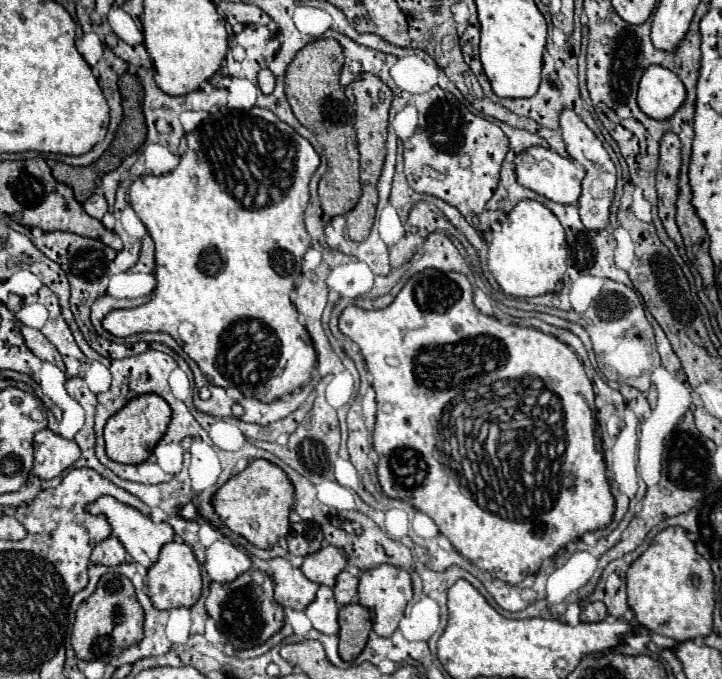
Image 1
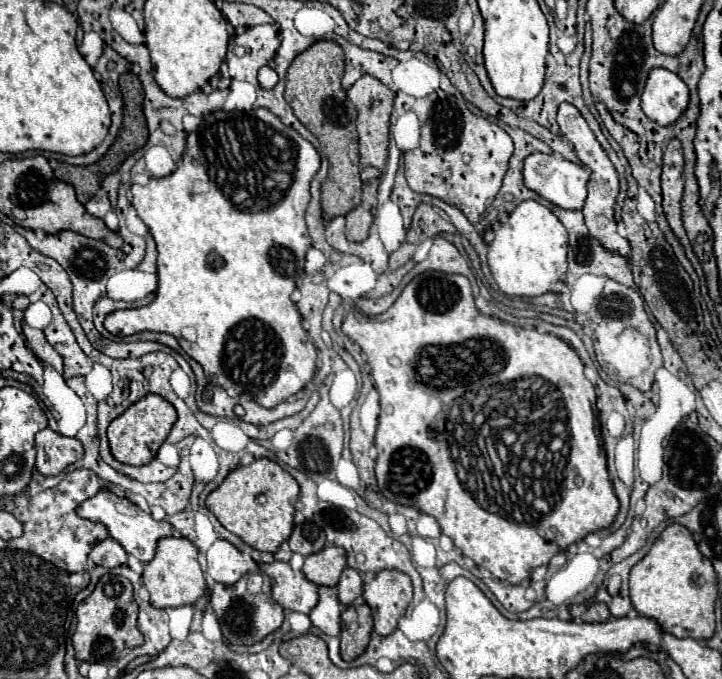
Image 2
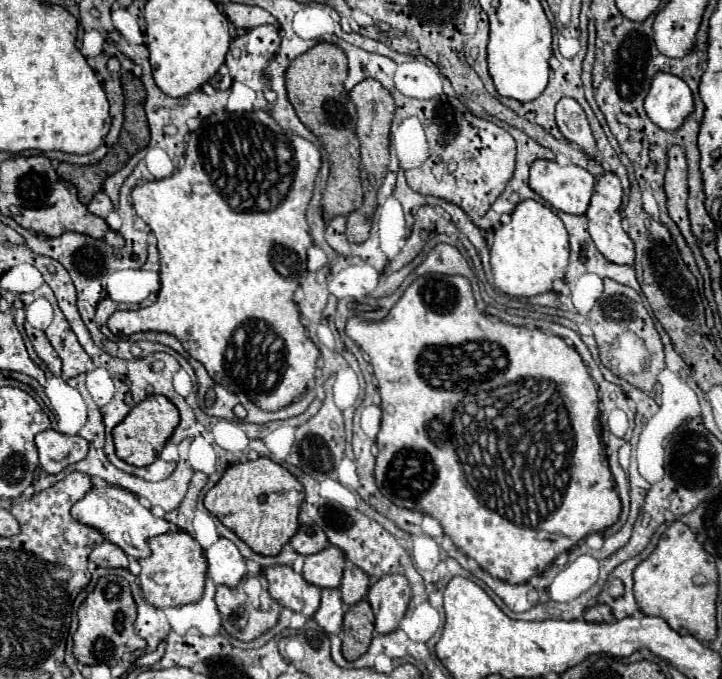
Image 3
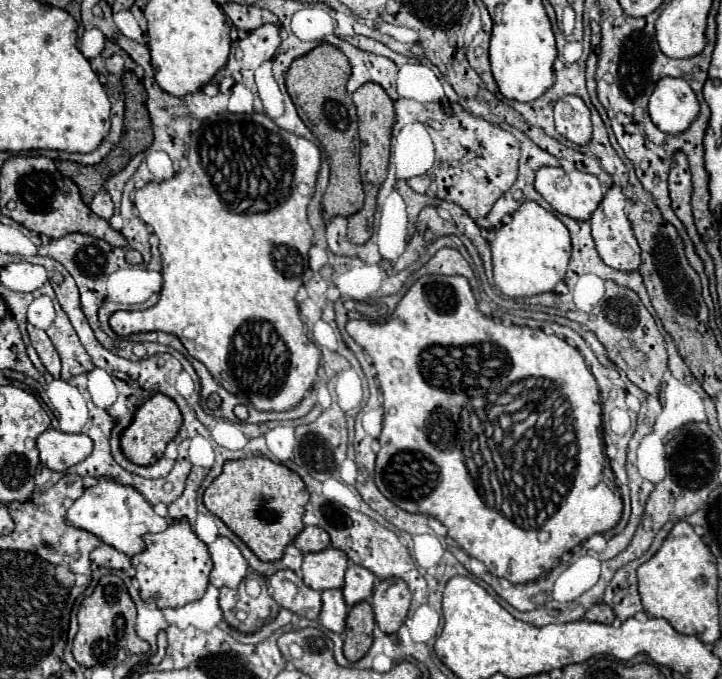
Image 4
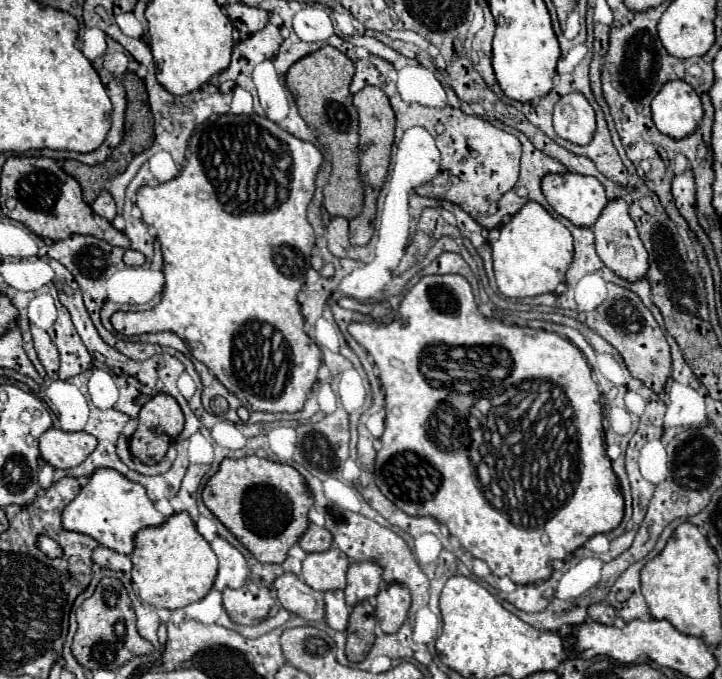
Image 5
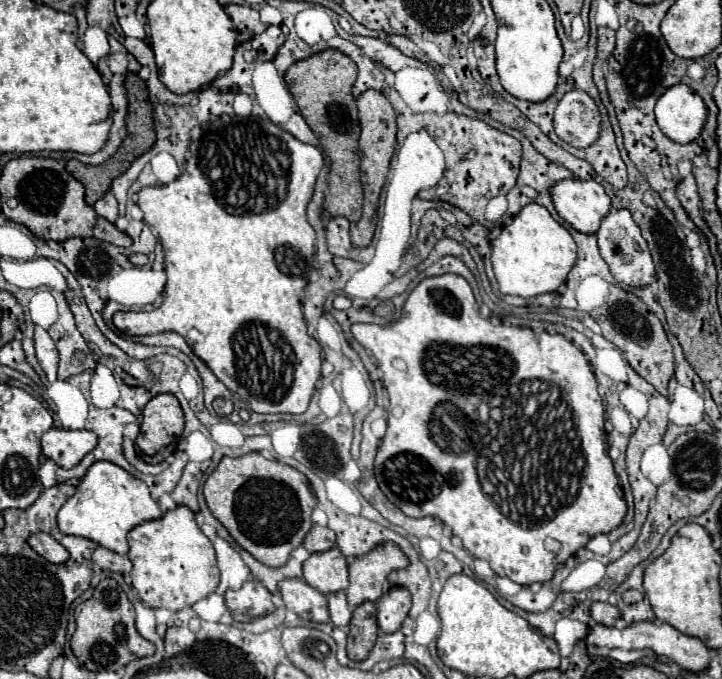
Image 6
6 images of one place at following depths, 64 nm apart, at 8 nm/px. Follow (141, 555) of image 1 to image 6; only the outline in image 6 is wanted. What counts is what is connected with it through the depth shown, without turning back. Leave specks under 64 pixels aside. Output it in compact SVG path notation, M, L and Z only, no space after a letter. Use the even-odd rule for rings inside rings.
M96 462L76 486L76 494L60 508L58 528L64 534L82 536L118 554L128 554L128 532L158 518L162 518L162 510L158 508L156 500L152 500L150 490L142 480L132 478L112 462Z

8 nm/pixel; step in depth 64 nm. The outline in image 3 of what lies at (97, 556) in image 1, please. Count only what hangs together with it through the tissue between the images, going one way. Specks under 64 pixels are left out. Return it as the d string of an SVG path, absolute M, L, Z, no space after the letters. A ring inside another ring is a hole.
M104 540L102 544L98 544L90 552L88 560L94 562L96 566L102 566L102 568L126 568L128 566L128 558L126 558L124 550L116 544L112 544L110 540Z

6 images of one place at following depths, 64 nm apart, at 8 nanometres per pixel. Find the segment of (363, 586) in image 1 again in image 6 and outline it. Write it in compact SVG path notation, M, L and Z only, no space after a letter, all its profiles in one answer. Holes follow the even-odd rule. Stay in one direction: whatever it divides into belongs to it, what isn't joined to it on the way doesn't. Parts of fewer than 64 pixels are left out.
M392 586L384 592L376 606L376 618L382 632L396 632L410 610L410 594L402 586Z

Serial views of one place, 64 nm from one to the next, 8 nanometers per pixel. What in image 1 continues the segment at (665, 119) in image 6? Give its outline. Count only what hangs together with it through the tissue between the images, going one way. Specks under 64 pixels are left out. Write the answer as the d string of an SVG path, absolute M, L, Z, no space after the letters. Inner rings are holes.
M648 66L638 84L640 110L656 120L670 118L684 102L686 90L680 78L664 66Z

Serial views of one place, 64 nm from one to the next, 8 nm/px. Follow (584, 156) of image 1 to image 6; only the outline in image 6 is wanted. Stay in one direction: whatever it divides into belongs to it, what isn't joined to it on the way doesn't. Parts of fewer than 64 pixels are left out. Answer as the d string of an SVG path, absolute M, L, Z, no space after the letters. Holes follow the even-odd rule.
M582 90L566 92L554 112L554 130L564 142L586 148L594 140L592 134L600 134L600 112L594 100ZM626 208L610 210L600 222L596 238L598 238L598 246L600 246L600 256L604 258L612 276L618 282L624 282L628 286L646 286L646 284L652 284L656 280L650 250L640 234L640 228L636 226L636 222L632 220L632 216Z

